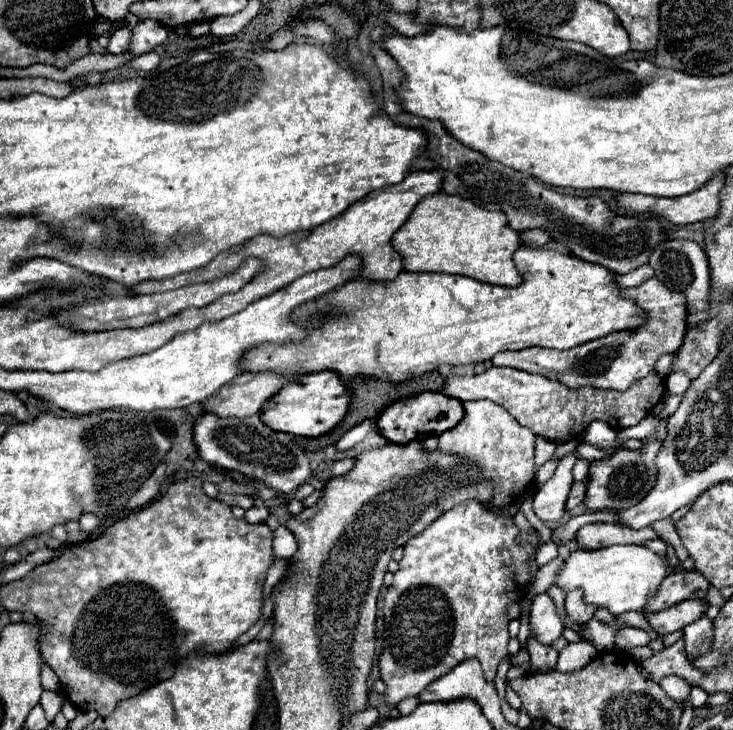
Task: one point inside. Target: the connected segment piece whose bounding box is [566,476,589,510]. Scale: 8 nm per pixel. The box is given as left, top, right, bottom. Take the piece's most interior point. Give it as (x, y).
(577, 492)

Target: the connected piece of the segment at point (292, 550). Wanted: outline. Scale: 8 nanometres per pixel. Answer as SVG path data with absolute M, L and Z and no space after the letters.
M278 526L274 530L274 554L276 558L292 558L298 550L298 542L294 534L286 526Z

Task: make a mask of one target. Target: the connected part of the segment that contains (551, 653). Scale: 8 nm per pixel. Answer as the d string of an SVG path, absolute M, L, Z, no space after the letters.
M530 640L530 642L528 642L528 654L530 654L532 672L536 672L536 674L546 674L546 672L552 672L552 670L556 668L558 652L556 652L552 646L538 644L538 640Z

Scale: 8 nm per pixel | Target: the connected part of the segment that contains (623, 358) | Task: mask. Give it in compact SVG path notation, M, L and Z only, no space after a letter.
M650 278L648 282L636 288L626 288L624 296L632 298L638 306L642 306L646 310L646 316L652 316L652 322L646 322L638 330L612 332L602 340L592 340L570 350L552 350L534 346L524 350L498 352L492 358L492 364L510 366L524 372L536 372L546 376L548 380L558 380L574 390L584 386L602 390L626 390L630 384L634 384L636 380L644 378L650 370L654 370L654 364L662 354L672 354L680 348L686 328L686 296L668 290L658 278Z

